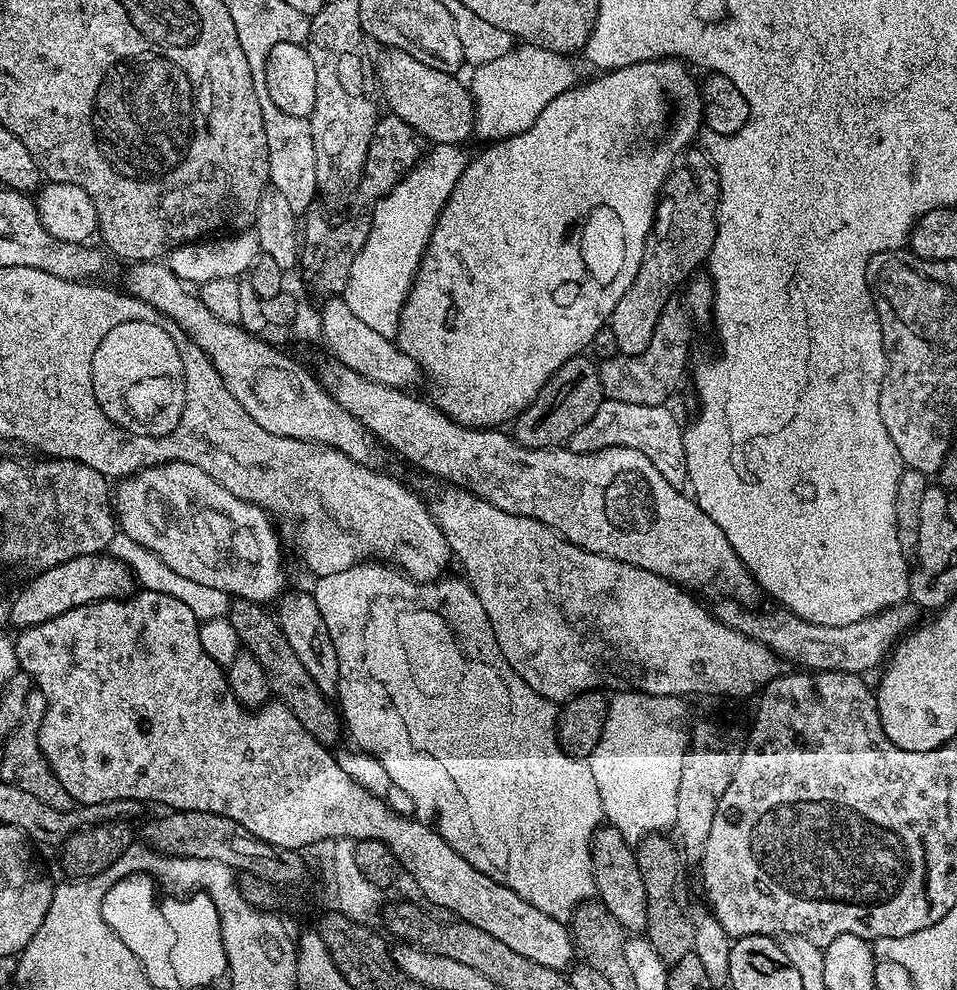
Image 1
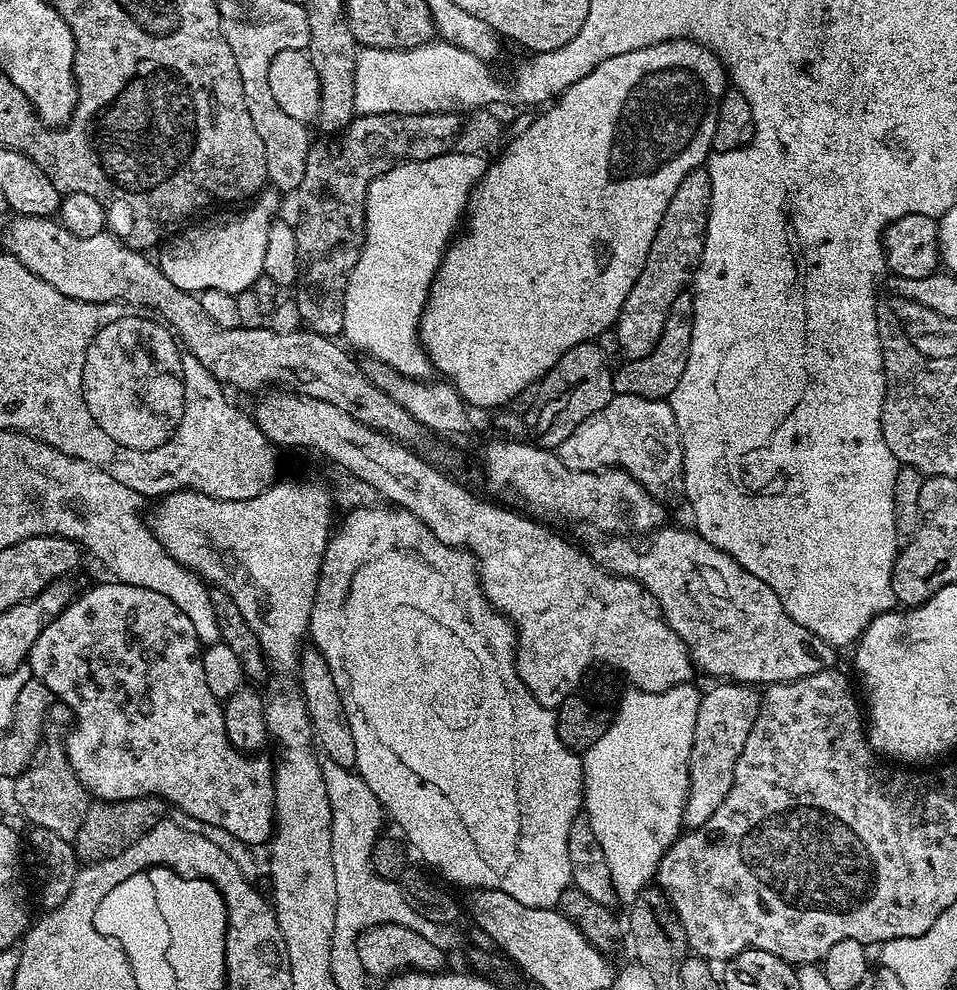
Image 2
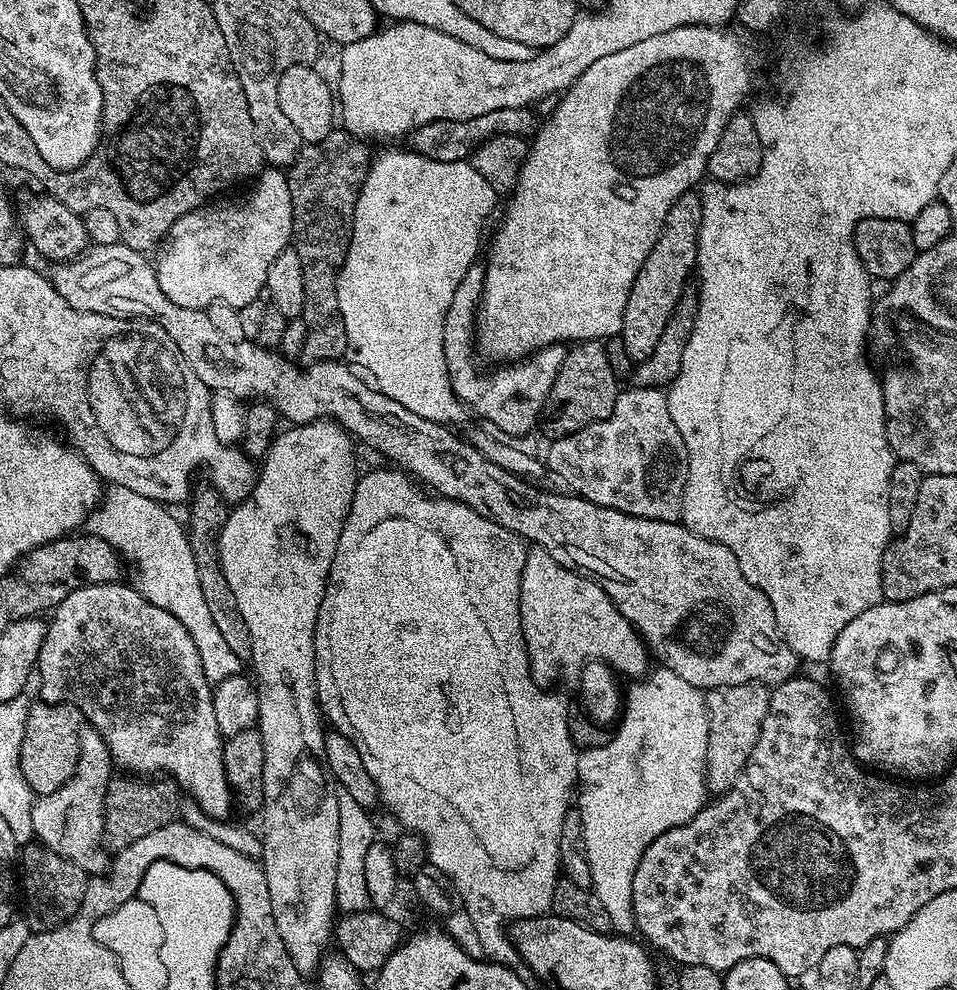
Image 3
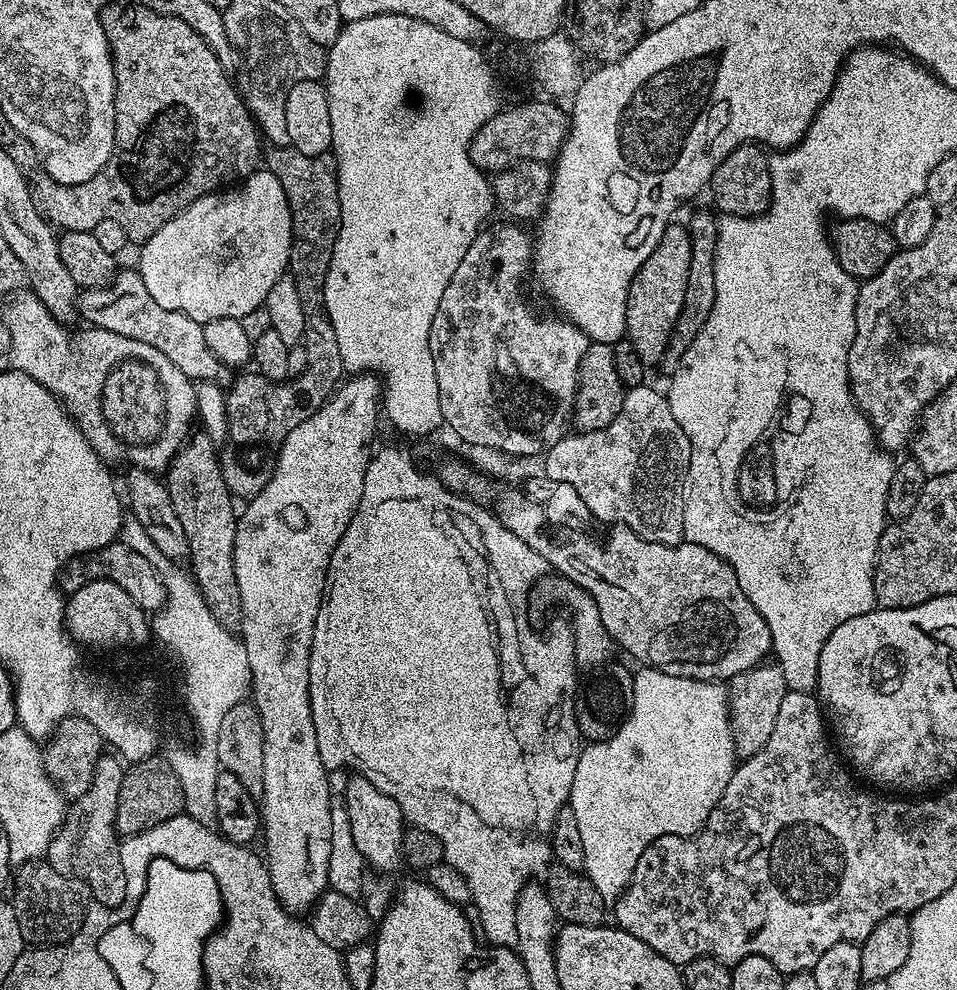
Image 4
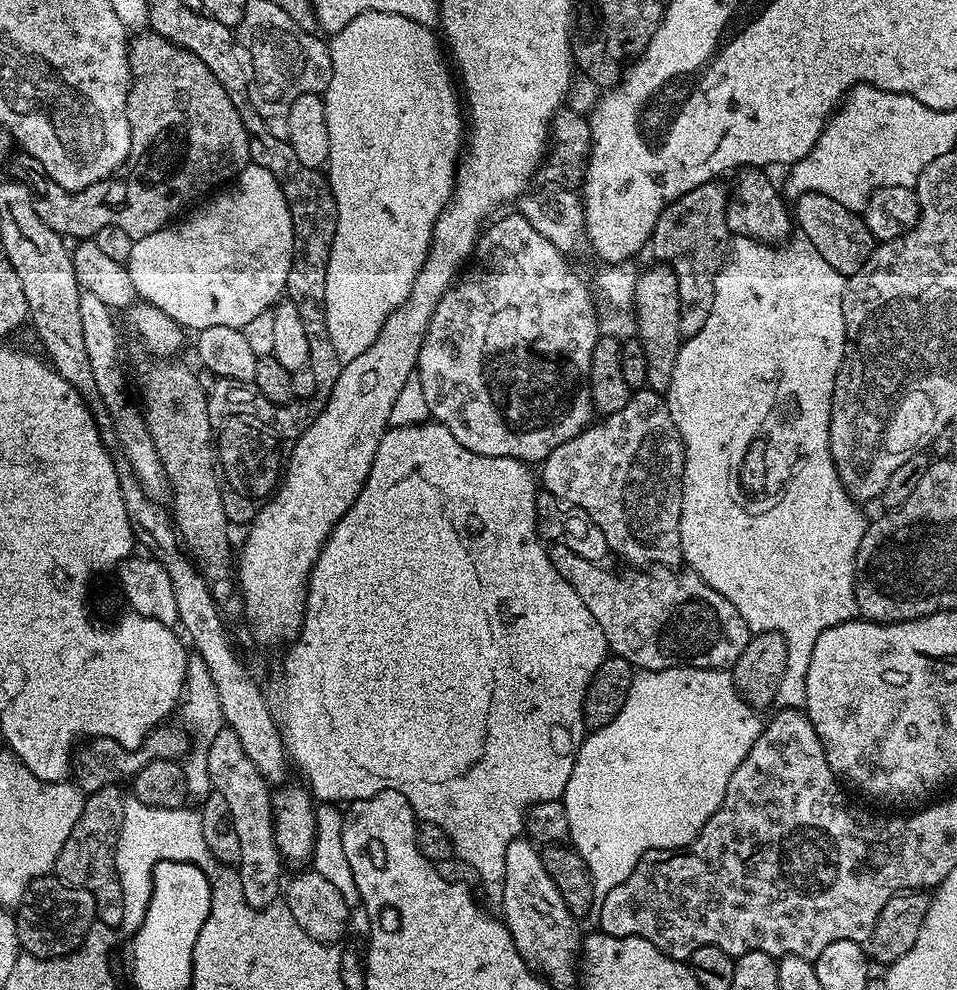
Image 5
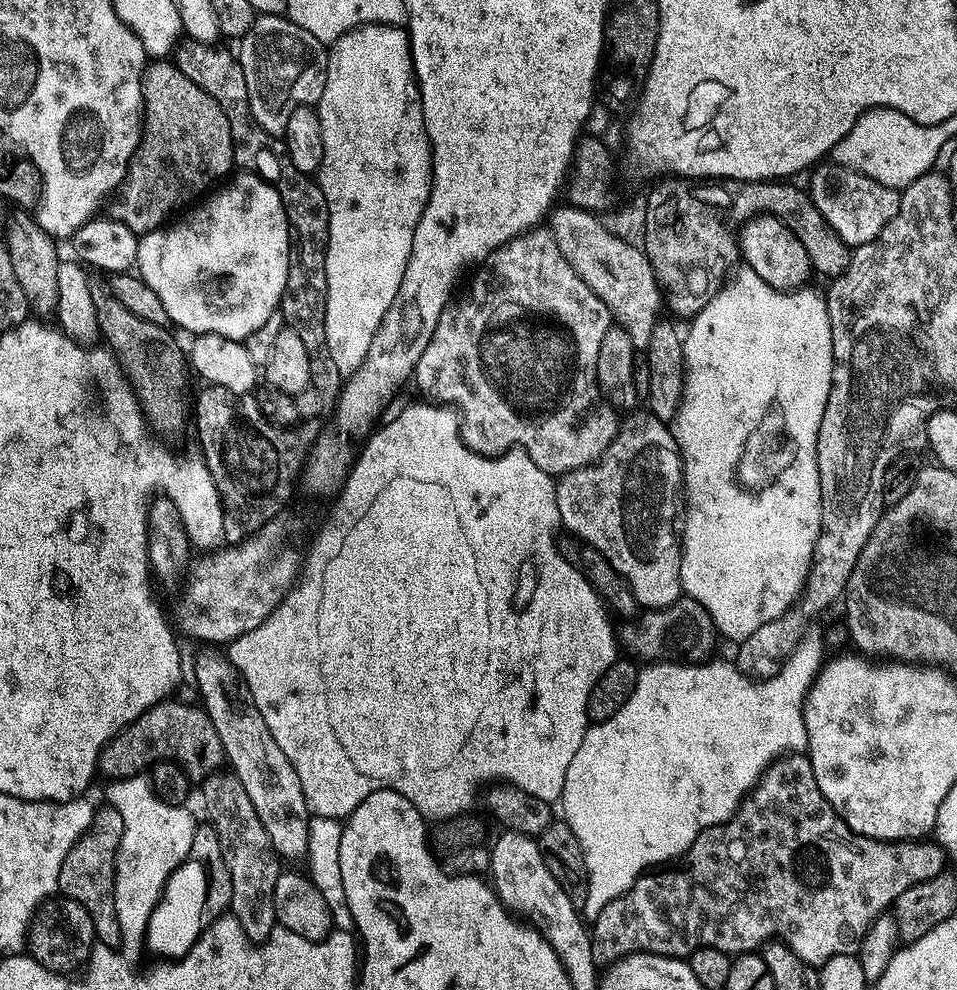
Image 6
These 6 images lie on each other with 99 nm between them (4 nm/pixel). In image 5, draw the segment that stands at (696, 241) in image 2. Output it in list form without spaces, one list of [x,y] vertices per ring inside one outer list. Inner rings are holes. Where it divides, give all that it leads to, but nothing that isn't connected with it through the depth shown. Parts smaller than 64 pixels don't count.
[[[659,262],[651,265],[636,277],[632,308],[636,312],[636,332],[640,335],[640,348],[644,351],[644,376],[648,379],[647,387],[653,392],[667,393],[668,383],[674,374],[674,362],[678,362],[678,350],[682,343],[680,335],[680,299],[678,298],[678,278],[671,268]]]

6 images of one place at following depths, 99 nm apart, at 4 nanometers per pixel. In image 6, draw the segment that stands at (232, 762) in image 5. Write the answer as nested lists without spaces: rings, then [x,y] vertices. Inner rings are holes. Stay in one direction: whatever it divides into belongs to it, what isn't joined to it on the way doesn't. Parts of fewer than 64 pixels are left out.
[[[232,771],[213,772],[202,781],[202,788],[204,804],[208,807],[207,819],[217,831],[221,852],[233,882],[231,915],[238,918],[242,930],[253,942],[267,940],[278,924],[272,895],[282,873],[281,857],[276,855],[270,834],[266,832],[266,826],[262,826],[262,818],[258,818],[258,810],[254,810],[250,794],[246,794],[246,786],[242,786]]]

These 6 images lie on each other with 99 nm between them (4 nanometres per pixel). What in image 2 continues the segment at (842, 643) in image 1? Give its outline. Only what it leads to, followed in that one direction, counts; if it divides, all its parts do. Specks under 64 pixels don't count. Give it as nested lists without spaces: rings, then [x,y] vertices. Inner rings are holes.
[[[661,526],[654,532],[649,532],[643,538],[629,538],[624,534],[608,534],[603,538],[596,538],[590,547],[590,555],[603,568],[616,573],[617,576],[629,576],[631,580],[637,580],[644,591],[648,593],[653,601],[660,603],[658,607],[659,615],[668,624],[668,627],[675,630],[676,633],[684,640],[684,645],[688,648],[688,652],[692,655],[693,665],[697,669],[700,668],[710,675],[716,676],[712,678],[723,678],[728,682],[738,684],[747,684],[749,686],[767,686],[769,684],[781,684],[782,682],[790,682],[798,678],[806,678],[810,674],[818,674],[825,670],[831,669],[832,664],[836,660],[837,649],[833,645],[826,643],[822,638],[818,638],[810,630],[806,630],[802,626],[798,626],[798,622],[794,622],[794,618],[790,618],[790,614],[786,614],[786,610],[782,606],[782,602],[778,598],[778,594],[774,590],[770,590],[770,586],[766,586],[766,582],[762,582],[762,578],[754,578],[754,574],[750,574],[750,570],[746,570],[734,558],[730,558],[730,554],[726,554],[722,550],[718,550],[710,542],[706,542],[706,538],[702,538],[700,533],[695,530],[687,532],[684,528],[668,528],[669,526]]]

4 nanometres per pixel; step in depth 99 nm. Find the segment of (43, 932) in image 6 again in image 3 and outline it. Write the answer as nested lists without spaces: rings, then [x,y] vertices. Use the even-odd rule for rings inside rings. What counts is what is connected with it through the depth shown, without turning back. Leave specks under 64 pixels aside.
[[[29,842],[18,852],[18,888],[24,891],[24,915],[32,932],[54,930],[65,924],[82,906],[82,898],[86,894],[89,882],[88,873],[74,862],[62,858],[45,844]]]

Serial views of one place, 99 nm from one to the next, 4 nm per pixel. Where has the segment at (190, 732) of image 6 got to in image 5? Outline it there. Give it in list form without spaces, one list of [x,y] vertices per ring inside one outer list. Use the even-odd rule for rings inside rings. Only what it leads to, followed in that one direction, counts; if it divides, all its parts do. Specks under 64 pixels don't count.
[[[165,722],[159,728],[155,728],[153,732],[148,733],[136,748],[123,748],[118,742],[101,736],[89,739],[74,756],[76,787],[85,794],[91,794],[103,788],[123,785],[123,780],[132,782],[148,763],[155,760],[179,761],[189,751],[190,744],[185,733],[179,727],[177,728],[172,725],[172,722]],[[183,735],[186,741],[184,741]]]

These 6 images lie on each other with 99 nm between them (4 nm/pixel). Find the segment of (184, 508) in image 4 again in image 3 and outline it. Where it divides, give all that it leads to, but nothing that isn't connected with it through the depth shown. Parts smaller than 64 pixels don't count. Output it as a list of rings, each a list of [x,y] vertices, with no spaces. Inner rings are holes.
[[[204,486],[191,497],[192,513],[186,519],[188,541],[194,550],[194,562],[198,562],[198,582],[202,582],[202,595],[206,598],[206,607],[210,610],[210,618],[218,625],[222,638],[230,645],[230,650],[238,654],[241,662],[251,661],[252,639],[250,630],[238,614],[238,606],[234,602],[234,590],[230,590],[230,582],[226,582],[226,574],[222,574],[222,566],[218,558],[216,540],[220,536],[220,527],[226,522],[230,511],[229,505],[219,496],[215,488]]]

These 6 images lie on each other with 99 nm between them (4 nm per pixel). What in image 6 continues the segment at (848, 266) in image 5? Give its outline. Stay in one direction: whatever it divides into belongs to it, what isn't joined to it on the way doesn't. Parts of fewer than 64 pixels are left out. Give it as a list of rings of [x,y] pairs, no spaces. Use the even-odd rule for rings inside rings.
[[[744,182],[739,185],[740,189],[735,189],[734,206],[729,207],[726,212],[729,221],[736,220],[743,222],[750,216],[757,214],[771,214],[777,216],[779,220],[787,223],[790,231],[798,238],[798,242],[802,242],[802,246],[806,246],[806,254],[810,258],[813,269],[827,278],[835,278],[843,274],[846,266],[852,260],[853,249],[846,243],[836,232],[836,229],[824,219],[824,215],[814,206],[811,195],[807,191],[804,192],[800,188],[795,188],[792,182]]]

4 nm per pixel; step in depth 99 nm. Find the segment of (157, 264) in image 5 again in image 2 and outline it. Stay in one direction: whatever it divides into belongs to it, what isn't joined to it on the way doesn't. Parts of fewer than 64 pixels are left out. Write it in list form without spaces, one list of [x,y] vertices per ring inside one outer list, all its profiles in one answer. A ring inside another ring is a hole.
[[[265,190],[248,206],[253,208],[248,208],[245,212],[232,212],[229,216],[204,220],[201,224],[189,223],[183,229],[185,232],[169,248],[159,249],[160,269],[166,274],[166,278],[170,278],[170,282],[174,282],[174,286],[178,286],[178,290],[193,294],[206,290],[226,290],[233,294],[249,291],[256,279],[264,275],[266,244],[270,242],[280,199],[282,196],[279,191]]]

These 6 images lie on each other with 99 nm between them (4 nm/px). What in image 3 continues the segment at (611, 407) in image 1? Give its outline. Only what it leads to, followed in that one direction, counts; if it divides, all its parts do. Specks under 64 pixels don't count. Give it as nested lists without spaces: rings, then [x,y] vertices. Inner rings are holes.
[[[628,386],[617,395],[610,418],[569,436],[557,436],[551,443],[546,455],[549,473],[565,480],[583,500],[647,520],[681,519],[688,455],[661,389]]]

